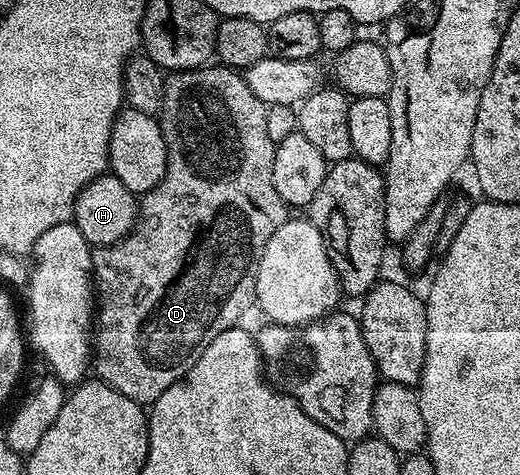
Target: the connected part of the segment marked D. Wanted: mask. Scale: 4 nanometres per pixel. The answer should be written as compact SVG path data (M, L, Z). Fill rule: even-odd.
M205 66L188 68L185 72L173 72L164 81L163 96L160 99L158 119L162 138L166 142L166 172L154 190L143 193L138 200L136 225L131 232L105 248L96 248L92 253L92 274L94 292L98 297L98 311L94 316L94 372L99 379L110 385L118 394L126 394L135 404L151 406L174 382L178 382L202 358L202 350L218 338L226 330L237 327L240 320L248 312L248 307L256 304L256 275L258 262L262 258L262 250L266 250L266 242L289 219L290 209L278 198L278 190L274 190L274 154L276 143L266 130L266 114L268 105L264 104L246 86L243 75L239 71L223 66Z

